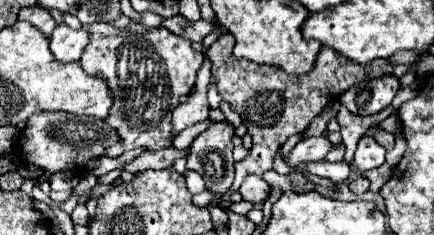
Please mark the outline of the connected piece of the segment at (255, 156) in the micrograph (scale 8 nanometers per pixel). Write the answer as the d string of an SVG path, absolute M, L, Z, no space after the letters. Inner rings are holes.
M224 31L220 39L206 49L206 53L212 61L212 83L218 87L220 97L230 103L232 111L242 117L248 133L252 135L250 155L242 161L236 161L236 179L232 185L232 191L236 191L246 175L262 175L264 171L272 169L278 147L284 145L290 135L304 133L310 121L320 115L328 103L336 101L344 91L366 79L370 75L370 65L356 65L342 53L322 47L310 73L288 75L282 73L278 67L236 59L232 47L234 37Z

